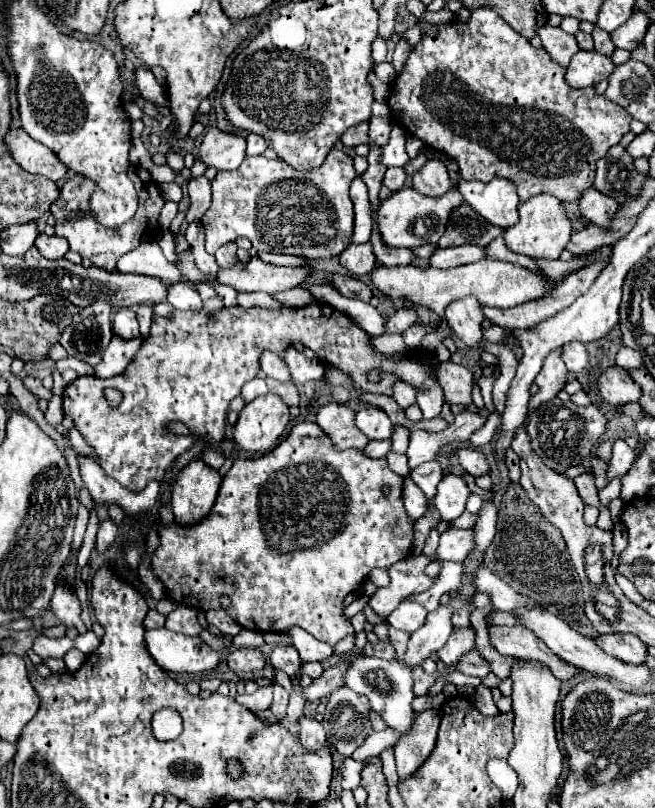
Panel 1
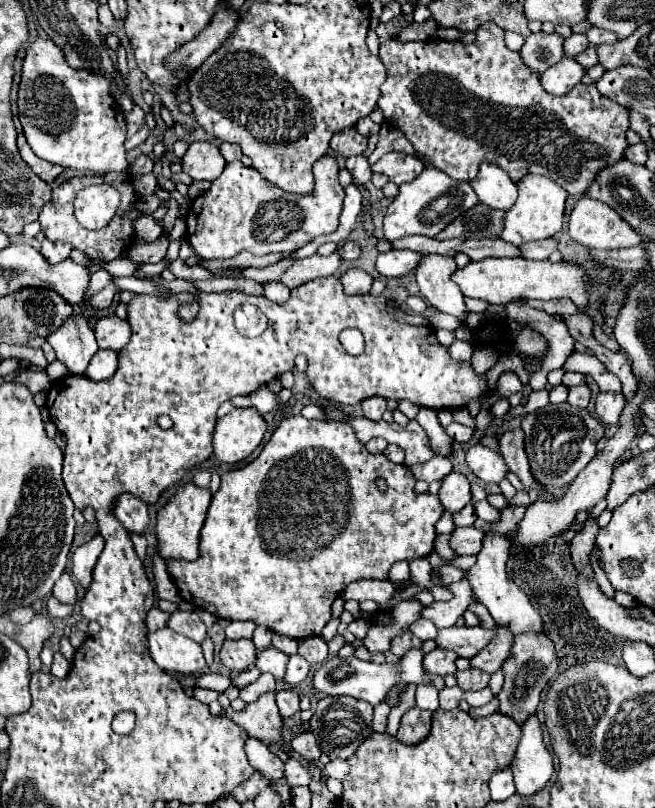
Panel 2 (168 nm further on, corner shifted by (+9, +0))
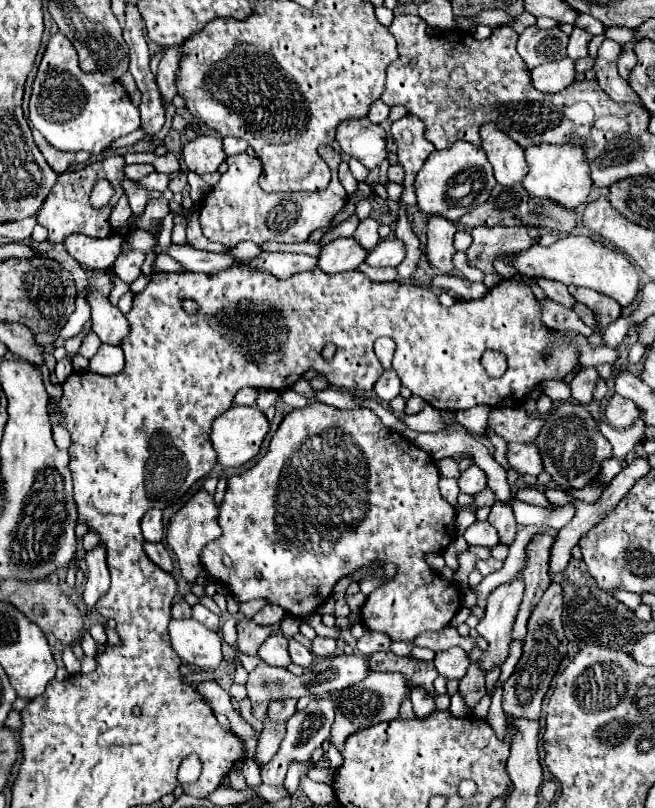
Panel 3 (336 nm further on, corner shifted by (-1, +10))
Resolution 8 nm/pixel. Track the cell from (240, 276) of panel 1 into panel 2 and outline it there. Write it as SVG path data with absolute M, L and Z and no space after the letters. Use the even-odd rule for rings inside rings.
M337 252L329 254L329 256L309 256L303 260L297 260L285 274L283 274L283 284L289 288L297 288L309 280L315 278L325 278L325 276L333 276L341 266L341 256Z

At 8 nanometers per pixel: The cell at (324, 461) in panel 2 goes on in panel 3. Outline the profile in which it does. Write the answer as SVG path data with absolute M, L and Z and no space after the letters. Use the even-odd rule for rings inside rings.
M315 402L307 408L297 408L297 410L289 412L283 418L277 432L273 434L269 452L247 472L229 478L227 494L219 506L217 522L221 526L223 534L219 540L215 540L203 548L201 564L203 564L205 572L209 574L209 578L213 578L219 584L229 586L231 596L235 596L239 602L249 602L249 600L261 598L261 600L267 600L269 604L281 606L287 614L291 614L295 618L307 618L327 602L327 598L333 594L333 586L339 578L351 576L361 566L369 564L371 560L381 560L381 562L393 562L397 566L397 576L391 582L387 582L385 586L381 586L379 590L373 591L365 601L361 609L361 620L369 630L387 632L393 640L413 640L423 632L445 628L461 606L461 590L455 588L453 584L445 584L443 580L437 582L437 574L423 560L423 556L429 552L431 554L443 552L455 534L455 508L439 492L439 470L437 470L435 462L431 460L431 456L427 456L427 452L423 452L421 448L411 444L405 436L399 436L397 432L391 432L389 428L385 428L381 424L381 420L367 408L337 410L327 404ZM225 558L231 560L231 566L225 566Z

